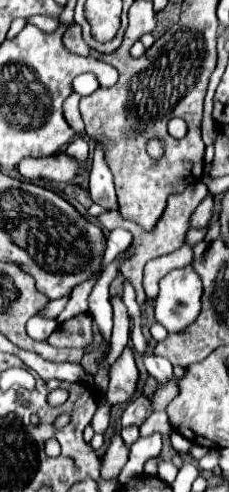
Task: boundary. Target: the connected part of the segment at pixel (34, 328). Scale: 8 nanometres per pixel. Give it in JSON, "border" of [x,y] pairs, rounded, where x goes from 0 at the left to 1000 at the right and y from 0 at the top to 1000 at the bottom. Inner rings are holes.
{"border":[[[144,642],[118,654],[118,679],[144,691],[205,691],[240,675],[240,667],[249,667],[249,654],[223,654],[223,650],[197,650],[170,642]]]}

